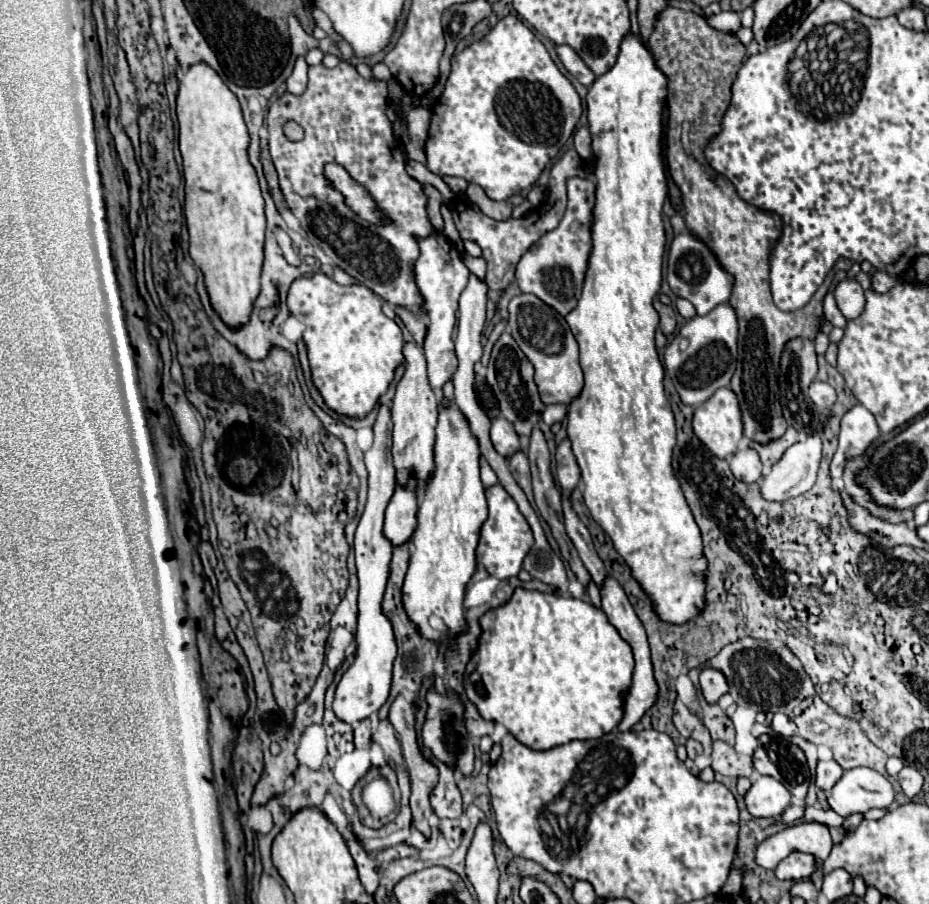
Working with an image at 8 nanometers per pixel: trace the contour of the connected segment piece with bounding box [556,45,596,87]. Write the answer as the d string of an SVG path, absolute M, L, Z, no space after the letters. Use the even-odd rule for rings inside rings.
M558 45L558 47L556 47L556 53L558 53L560 61L564 63L564 67L568 69L568 73L572 73L582 85L590 87L592 81L596 81L596 75L588 69L588 65L578 57L578 53L576 53L572 47L568 47L568 45Z

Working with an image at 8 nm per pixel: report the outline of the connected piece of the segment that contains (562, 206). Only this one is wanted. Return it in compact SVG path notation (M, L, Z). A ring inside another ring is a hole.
M568 149L550 169L550 179L548 179L548 197L546 201L538 207L538 213L532 211L530 215L524 215L520 219L508 219L508 221L494 221L490 217L486 217L472 201L468 199L460 199L456 203L456 207L452 207L452 215L454 215L454 223L456 223L456 229L462 237L462 241L470 239L474 241L476 245L480 245L482 249L482 257L486 259L486 285L492 289L504 289L508 285L508 279L506 279L506 271L510 267L514 267L520 257L548 231L556 229L558 223L562 221L564 217L564 211L566 211L566 179L570 175L578 175L578 177L588 177L590 175L590 169L588 165L580 159L580 155L576 153L576 149Z

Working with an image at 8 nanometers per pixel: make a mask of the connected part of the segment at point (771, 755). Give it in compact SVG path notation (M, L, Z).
M760 735L758 739L760 739L760 747L754 753L756 771L778 779L796 799L804 799L806 791L808 791L808 783L810 783L810 769L808 769L808 763L806 763L802 749L780 735Z

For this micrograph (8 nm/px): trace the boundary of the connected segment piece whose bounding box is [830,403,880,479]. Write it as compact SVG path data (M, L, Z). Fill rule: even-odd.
M854 405L840 419L840 445L830 463L830 479L842 477L842 469L848 457L862 455L866 447L880 435L874 415L864 405Z

